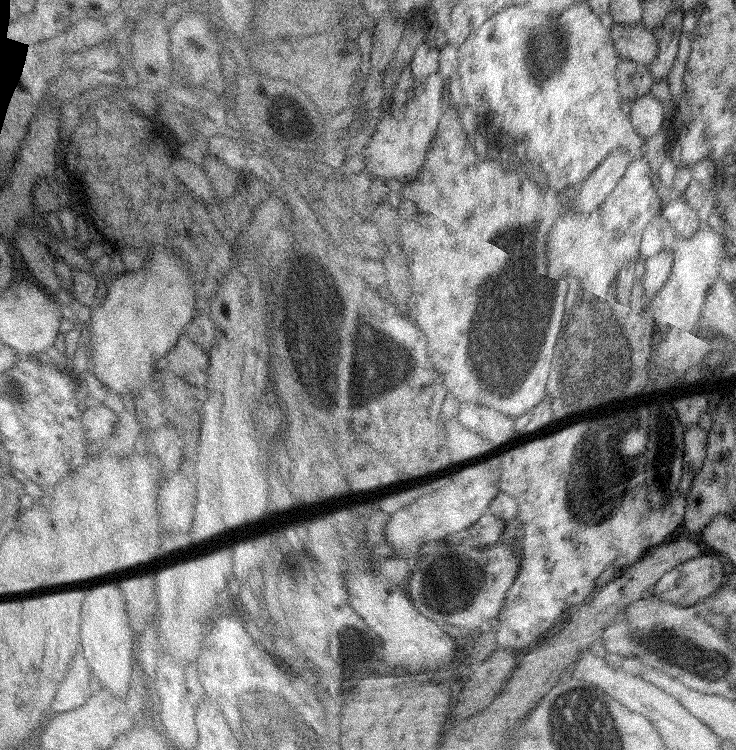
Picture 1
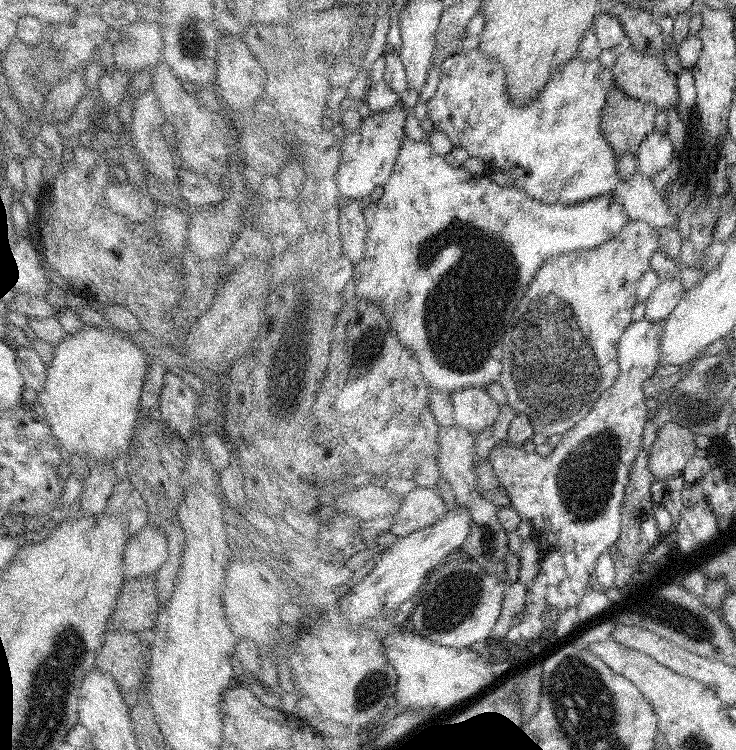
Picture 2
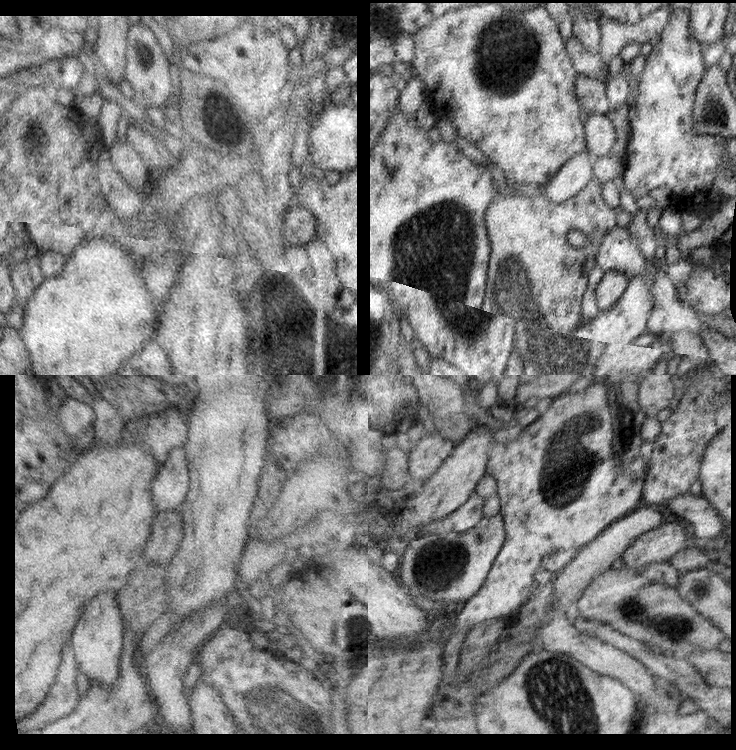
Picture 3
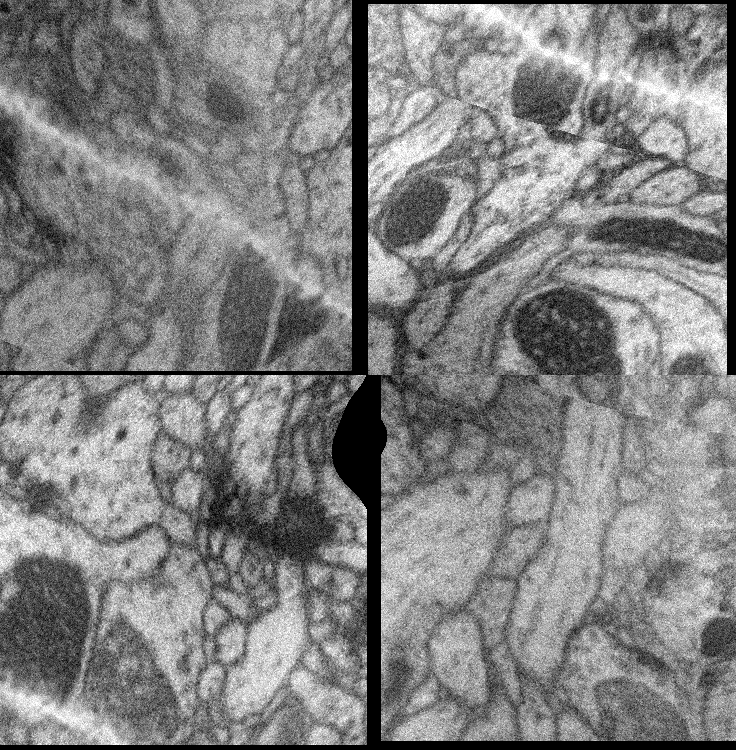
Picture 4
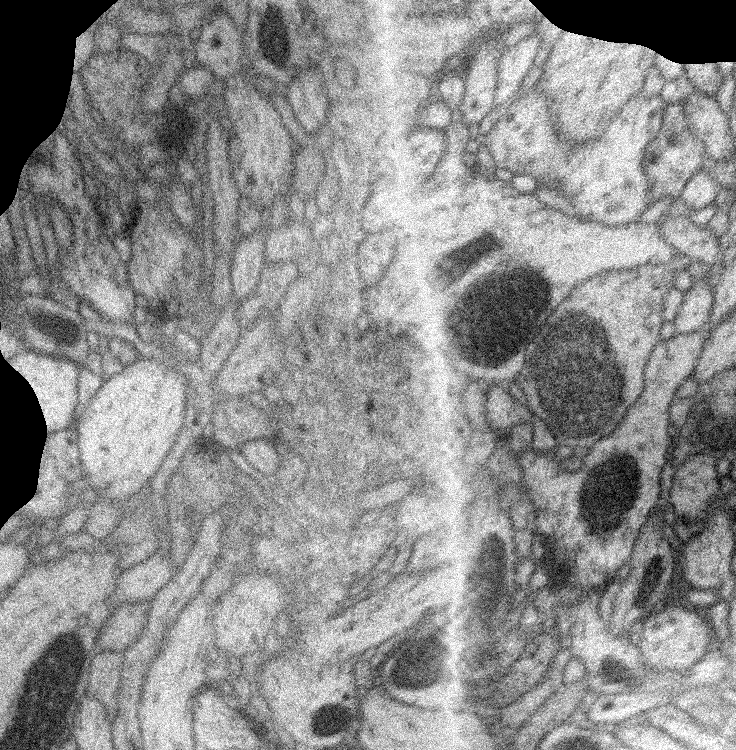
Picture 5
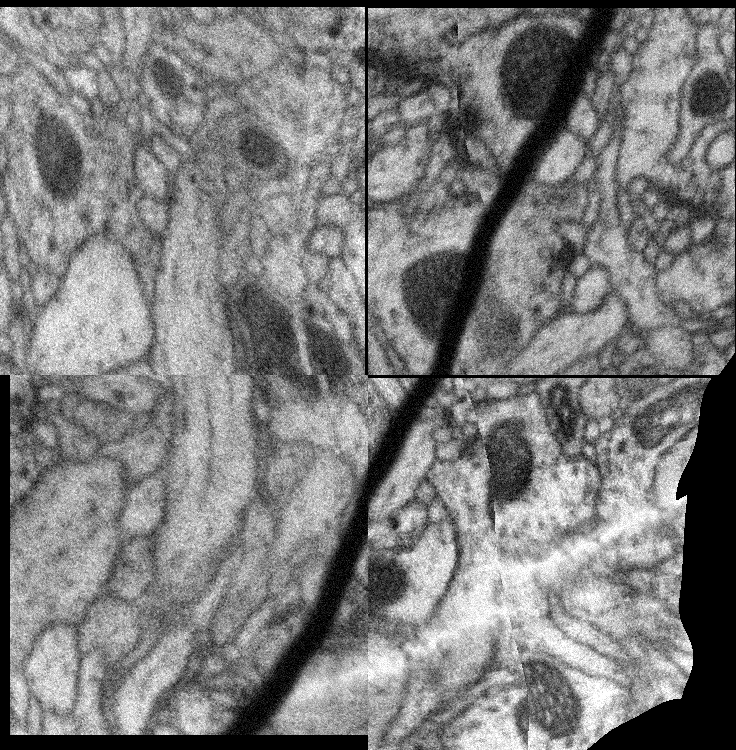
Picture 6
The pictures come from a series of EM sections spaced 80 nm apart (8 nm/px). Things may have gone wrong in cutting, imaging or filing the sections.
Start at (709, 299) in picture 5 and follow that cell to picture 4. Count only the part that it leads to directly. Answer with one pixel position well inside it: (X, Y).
(231, 643)

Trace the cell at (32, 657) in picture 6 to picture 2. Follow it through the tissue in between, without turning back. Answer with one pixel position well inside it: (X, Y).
(103, 714)

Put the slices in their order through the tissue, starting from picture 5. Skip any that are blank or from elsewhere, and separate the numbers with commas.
5, 2, 4, 1, 3, 6

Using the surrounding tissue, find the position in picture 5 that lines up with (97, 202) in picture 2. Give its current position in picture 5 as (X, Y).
(172, 216)

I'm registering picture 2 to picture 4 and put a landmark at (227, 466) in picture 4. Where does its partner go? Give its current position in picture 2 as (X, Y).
(693, 122)

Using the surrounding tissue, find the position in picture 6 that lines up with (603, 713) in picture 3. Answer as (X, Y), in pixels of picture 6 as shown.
(593, 718)

